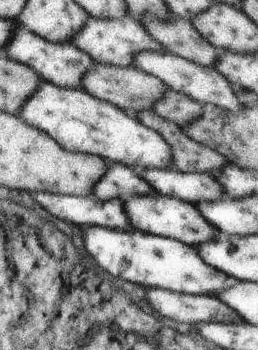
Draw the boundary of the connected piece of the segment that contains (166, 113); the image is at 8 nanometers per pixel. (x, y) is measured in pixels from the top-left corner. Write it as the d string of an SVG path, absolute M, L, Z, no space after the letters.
M169 89L159 102L155 102L153 111L163 118L178 123L180 127L189 126L191 122L195 122L201 114L203 114L204 106L185 96L183 93L178 93L173 89Z

